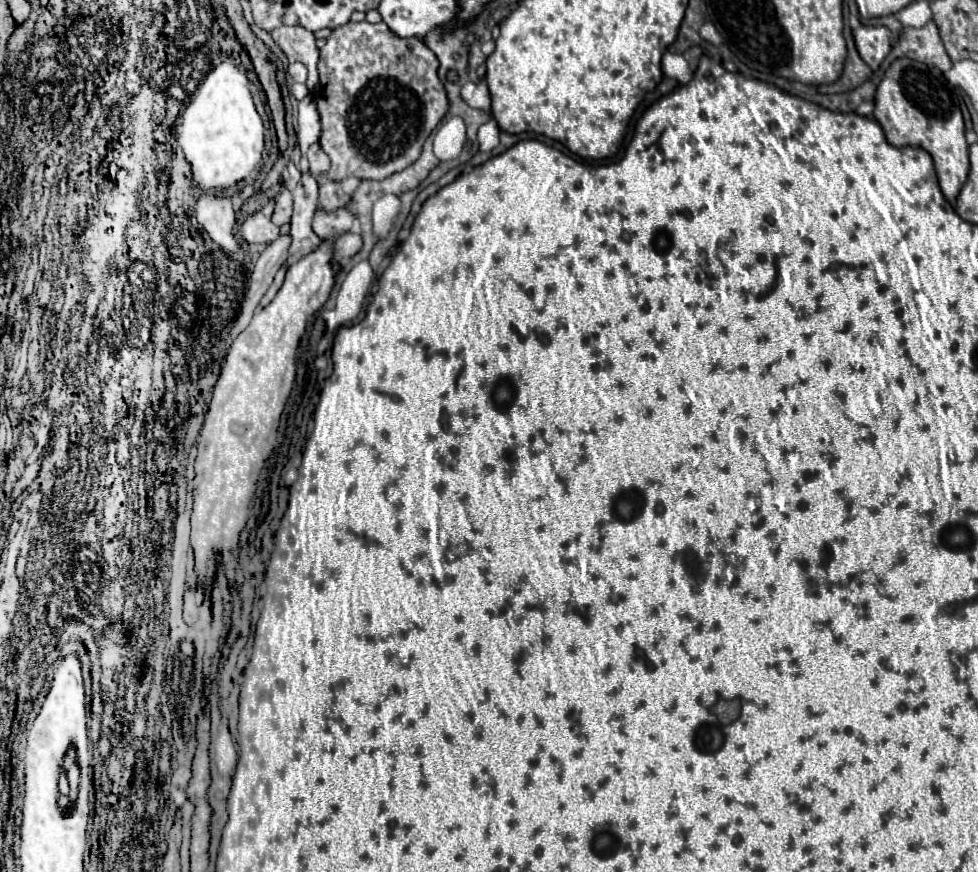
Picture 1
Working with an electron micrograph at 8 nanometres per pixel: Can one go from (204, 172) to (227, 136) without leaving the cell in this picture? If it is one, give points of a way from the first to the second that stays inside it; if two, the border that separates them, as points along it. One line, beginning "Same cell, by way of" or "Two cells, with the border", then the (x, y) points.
Same cell, by way of (214, 154)

